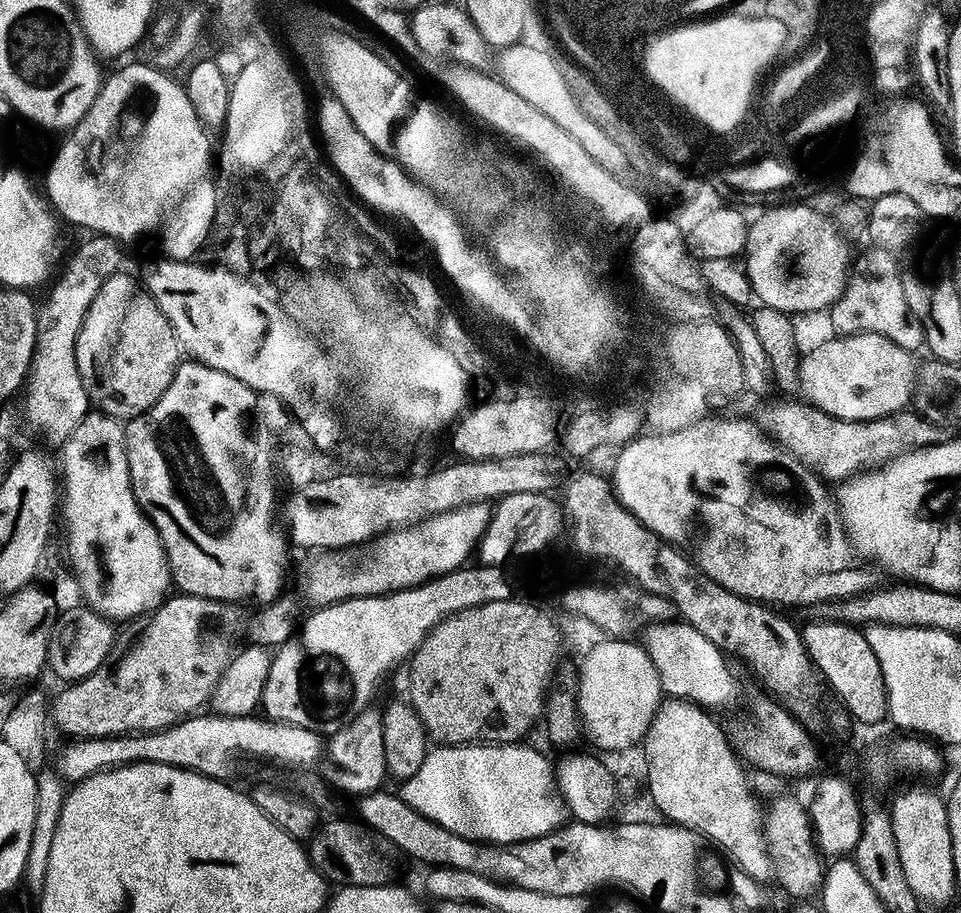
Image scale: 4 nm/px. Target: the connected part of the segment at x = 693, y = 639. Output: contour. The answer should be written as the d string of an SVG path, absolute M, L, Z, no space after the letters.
M652 622L647 627L642 646L658 670L661 689L669 697L690 700L707 710L728 708L739 698L740 680L728 665L729 657L706 634L687 622Z

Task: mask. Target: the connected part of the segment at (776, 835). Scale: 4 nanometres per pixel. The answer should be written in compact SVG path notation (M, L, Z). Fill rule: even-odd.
M776 800L764 813L764 841L772 859L775 879L792 896L812 892L821 887L826 871L822 853L816 846L809 809L796 800Z

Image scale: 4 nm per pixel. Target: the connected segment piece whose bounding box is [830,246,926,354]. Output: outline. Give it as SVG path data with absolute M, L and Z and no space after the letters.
M868 246L857 260L855 257L850 268L848 284L832 303L830 311L834 320L834 330L840 336L857 336L860 332L873 332L890 338L890 342L916 354L919 353L919 348L923 349L926 344L924 328L912 315L906 302L904 272L896 258L898 256L895 251Z

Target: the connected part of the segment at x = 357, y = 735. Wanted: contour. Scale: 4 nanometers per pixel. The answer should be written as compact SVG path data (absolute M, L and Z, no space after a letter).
M369 706L359 712L349 724L342 726L342 730L331 733L326 740L326 751L322 756L323 764L323 779L336 792L338 790L352 798L359 798L379 789L388 776L381 709Z

